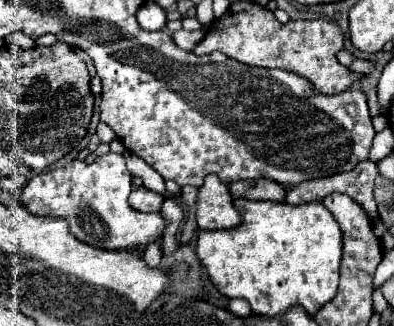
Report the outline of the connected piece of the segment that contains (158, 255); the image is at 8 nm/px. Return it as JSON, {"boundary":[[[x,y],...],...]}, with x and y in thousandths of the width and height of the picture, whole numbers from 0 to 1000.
{"boundary":[[[404,733],[404,745],[383,745],[383,758],[373,758],[368,770],[368,807],[383,819],[404,819],[414,794],[414,733]]]}

